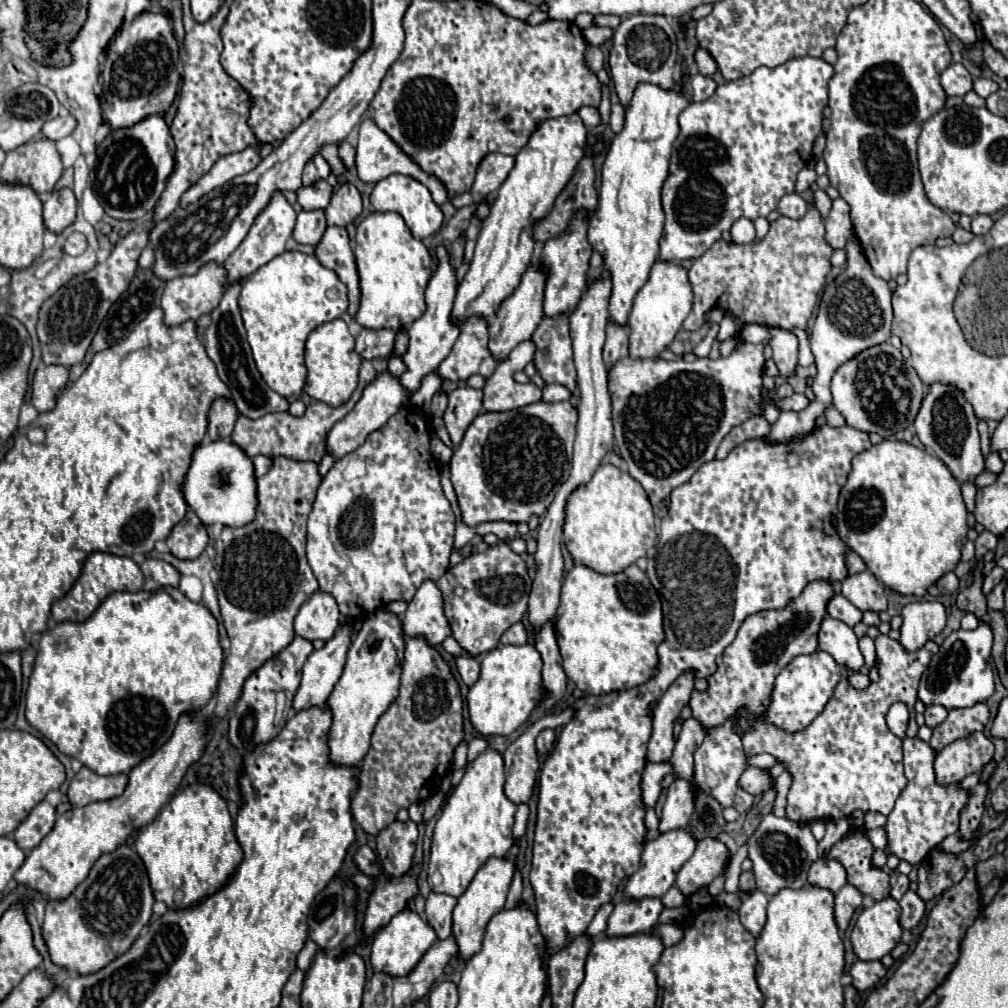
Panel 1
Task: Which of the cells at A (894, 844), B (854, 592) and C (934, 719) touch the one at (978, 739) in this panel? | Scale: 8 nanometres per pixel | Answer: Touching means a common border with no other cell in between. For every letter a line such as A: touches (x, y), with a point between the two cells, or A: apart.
A: touches (936, 777)
B: apart
C: apart

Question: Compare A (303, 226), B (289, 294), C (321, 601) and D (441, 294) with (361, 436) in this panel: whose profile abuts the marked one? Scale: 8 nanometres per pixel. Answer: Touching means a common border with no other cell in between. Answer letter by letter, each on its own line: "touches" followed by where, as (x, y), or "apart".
A: apart
B: apart
C: apart
D: touches (402, 387)

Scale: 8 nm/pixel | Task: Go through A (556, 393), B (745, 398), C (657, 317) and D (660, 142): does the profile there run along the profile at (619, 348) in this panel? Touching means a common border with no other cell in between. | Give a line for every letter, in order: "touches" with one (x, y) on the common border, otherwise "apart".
A: apart
B: touches (618, 360)
C: touches (628, 341)
D: touches (618, 325)

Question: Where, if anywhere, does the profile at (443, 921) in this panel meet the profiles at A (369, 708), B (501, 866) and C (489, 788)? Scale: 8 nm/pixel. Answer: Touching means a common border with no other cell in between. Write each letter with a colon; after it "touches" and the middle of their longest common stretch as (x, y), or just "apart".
A: apart
B: touches (451, 916)
C: touches (444, 894)

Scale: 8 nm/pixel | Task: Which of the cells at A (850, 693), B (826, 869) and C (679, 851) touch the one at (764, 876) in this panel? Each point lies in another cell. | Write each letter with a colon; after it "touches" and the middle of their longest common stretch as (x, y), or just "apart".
A: touches (797, 821)
B: touches (810, 865)
C: apart

